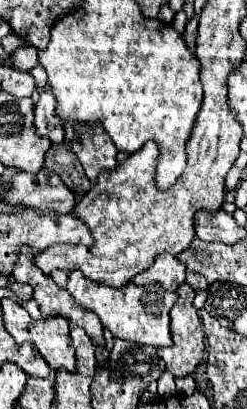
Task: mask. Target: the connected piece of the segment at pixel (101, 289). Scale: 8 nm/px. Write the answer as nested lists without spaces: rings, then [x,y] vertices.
[[[73,269],[69,273],[67,291],[77,299],[77,303],[81,307],[87,307],[97,313],[103,327],[107,327],[113,333],[113,337],[121,337],[121,339],[141,343],[141,345],[151,345],[151,347],[170,347],[173,343],[169,312],[171,307],[175,305],[175,301],[179,299],[179,295],[175,291],[167,291],[159,285],[139,287],[139,285],[131,285],[131,283],[115,289],[115,287],[87,279],[77,269]]]

